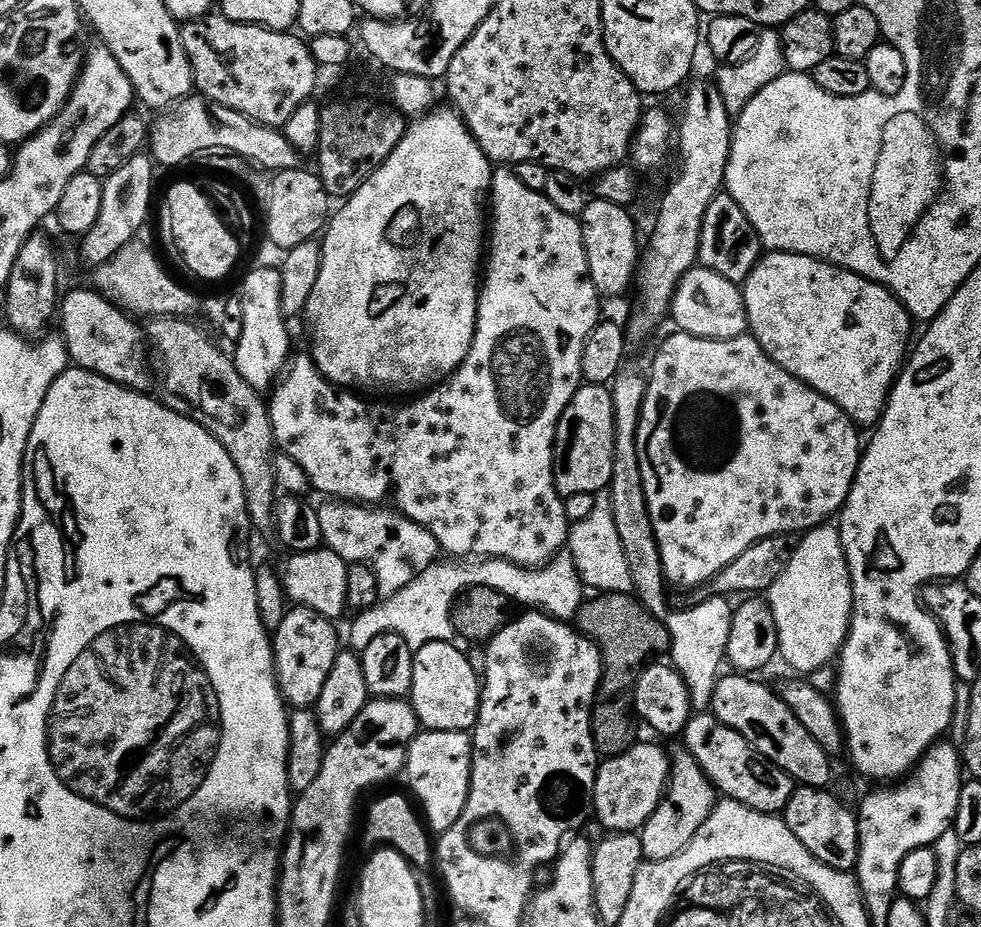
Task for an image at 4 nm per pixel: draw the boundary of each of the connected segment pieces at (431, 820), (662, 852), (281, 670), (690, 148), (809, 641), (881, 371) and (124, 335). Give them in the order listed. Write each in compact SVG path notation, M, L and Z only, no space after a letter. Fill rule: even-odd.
M421 731L408 746L407 776L411 795L418 804L420 799L419 807L427 827L436 834L450 830L468 809L468 795L472 789L471 735L467 732Z
M680 750L677 756L673 755L670 760L670 783L666 795L638 832L645 861L669 860L679 856L690 842L690 838L698 834L698 826L702 826L702 822L710 818L717 803L716 788L698 761L686 750Z
M289 607L282 626L274 634L274 651L276 654L276 681L280 694L293 709L311 709L330 678L330 666L342 650L340 636L336 633L337 625L309 608Z
M693 79L687 85L686 92L686 100L684 102L684 110L682 112L681 120L678 120L678 135L677 135L677 143L678 140L680 142L680 168L678 170L678 176L674 177L672 180L672 185L669 186L668 189L664 192L664 197L660 200L660 209L656 212L656 225L652 228L652 237L649 240L646 240L646 247L642 252L642 267L638 272L638 288L640 284L640 309L637 310L636 313L632 316L632 321L627 321L626 331L628 334L628 342L629 345L636 346L636 344L644 344L648 339L651 338L652 335L655 334L656 331L660 328L660 323L663 320L667 321L669 319L672 303L674 302L674 296L676 291L678 290L678 286L682 282L682 278L686 273L691 270L691 268L697 267L699 258L700 258L700 239L702 238L702 218L706 218L706 210L710 206L710 202L714 202L714 198L716 196L721 195L722 189L724 188L724 180L726 174L726 166L729 164L729 156L732 153L732 130L734 127L732 121L732 115L727 110L724 100L722 100L721 92L719 92L716 84L711 80L696 80Z
M839 527L813 528L799 540L786 570L766 591L766 599L778 626L779 659L784 659L796 672L816 672L839 657L848 637L852 579Z
M768 252L748 275L742 291L748 315L748 332L775 364L802 383L809 384L827 400L833 400L853 424L875 426L880 423L888 405L888 395L909 355L908 339L914 327L912 316L889 288L885 288L883 283L862 278L848 268L816 260L813 256Z
M80 288L68 297L65 295L59 305L59 331L62 333L64 345L68 348L68 359L75 367L105 376L116 384L140 386L144 380L145 329L141 325L139 328L134 322L136 320L127 311L119 312L107 300L107 295L96 292Z

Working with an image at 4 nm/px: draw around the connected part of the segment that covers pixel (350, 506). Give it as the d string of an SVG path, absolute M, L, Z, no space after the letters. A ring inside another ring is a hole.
M332 500L319 505L318 511L324 544L346 563L366 564L372 568L378 578L381 597L394 596L410 586L410 582L437 563L441 555L440 544L430 530L391 507Z

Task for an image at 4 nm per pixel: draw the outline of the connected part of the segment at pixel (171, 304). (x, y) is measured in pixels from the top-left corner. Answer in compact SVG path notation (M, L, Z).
M140 243L127 244L118 257L119 261L103 264L97 269L99 287L106 292L114 290L131 313L142 314L144 318L195 317L200 306L199 300L164 270L150 247Z

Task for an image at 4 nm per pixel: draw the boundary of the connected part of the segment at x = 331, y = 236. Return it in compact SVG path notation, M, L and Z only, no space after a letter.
M437 107L427 116L419 117L404 133L402 142L396 147L394 154L386 158L384 165L353 196L343 201L344 209L337 216L335 213L326 225L326 231L322 236L322 270L318 274L318 282L314 285L314 294L310 294L306 321L308 320L308 328L312 331L312 360L320 373L341 389L359 390L364 394L423 394L443 384L453 372L459 370L466 354L470 354L472 349L480 305L482 261L486 256L486 205L489 203L492 190L494 164L480 148L479 142L472 137L472 132L464 124L464 118L459 111L455 107L447 107Z

